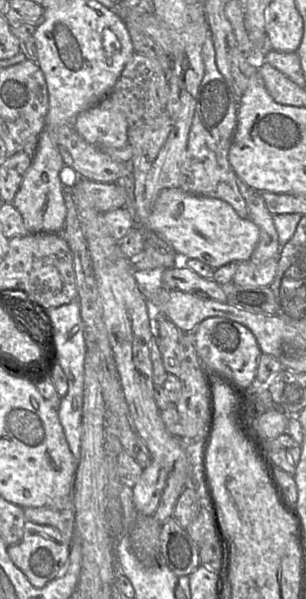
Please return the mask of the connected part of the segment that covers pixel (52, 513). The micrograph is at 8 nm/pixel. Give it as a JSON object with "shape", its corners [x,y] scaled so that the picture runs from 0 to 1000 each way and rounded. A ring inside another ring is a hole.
{"shape":[[[239,836],[206,848],[95,846],[78,850],[88,870],[127,876],[167,878],[193,885],[219,902],[245,896],[245,850]]]}

